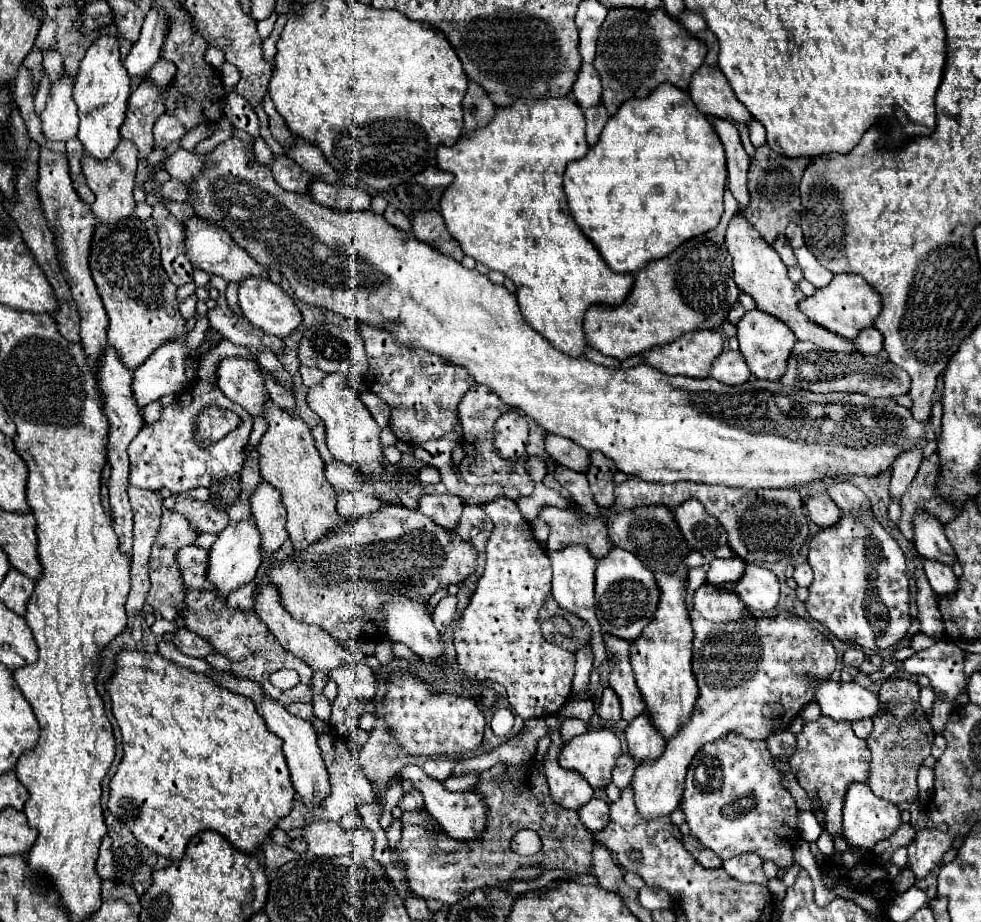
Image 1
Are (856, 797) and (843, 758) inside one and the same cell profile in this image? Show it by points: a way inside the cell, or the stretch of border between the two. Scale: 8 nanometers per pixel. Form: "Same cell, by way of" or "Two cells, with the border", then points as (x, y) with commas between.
Two cells, with the border (842, 835), (842, 807), (844, 804), (844, 797), (846, 791), (848, 791), (849, 784), (852, 784), (853, 782), (865, 783)

